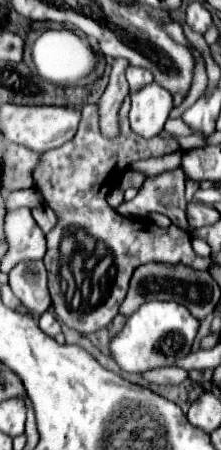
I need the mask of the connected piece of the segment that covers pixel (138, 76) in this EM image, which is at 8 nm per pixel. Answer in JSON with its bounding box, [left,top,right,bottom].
[127,64,153,92]

